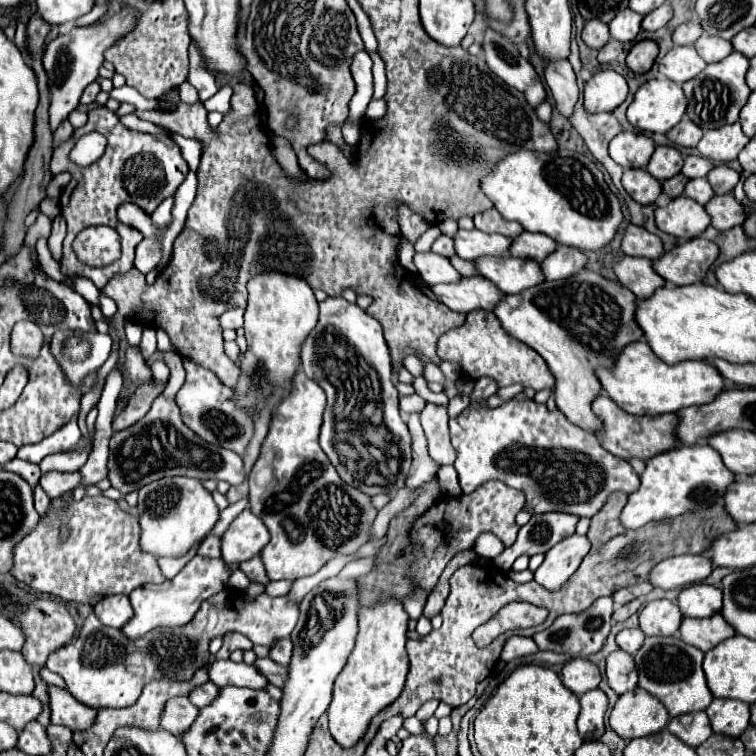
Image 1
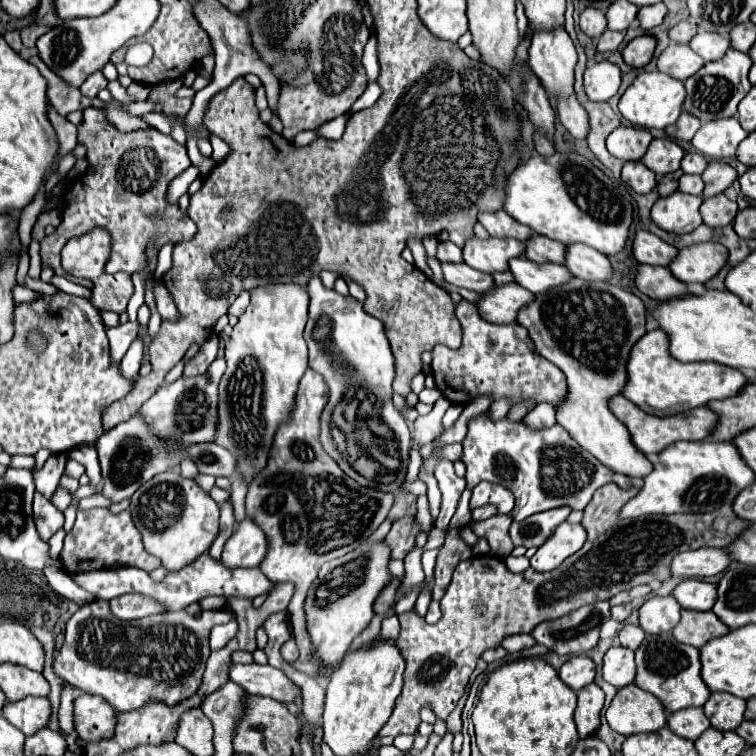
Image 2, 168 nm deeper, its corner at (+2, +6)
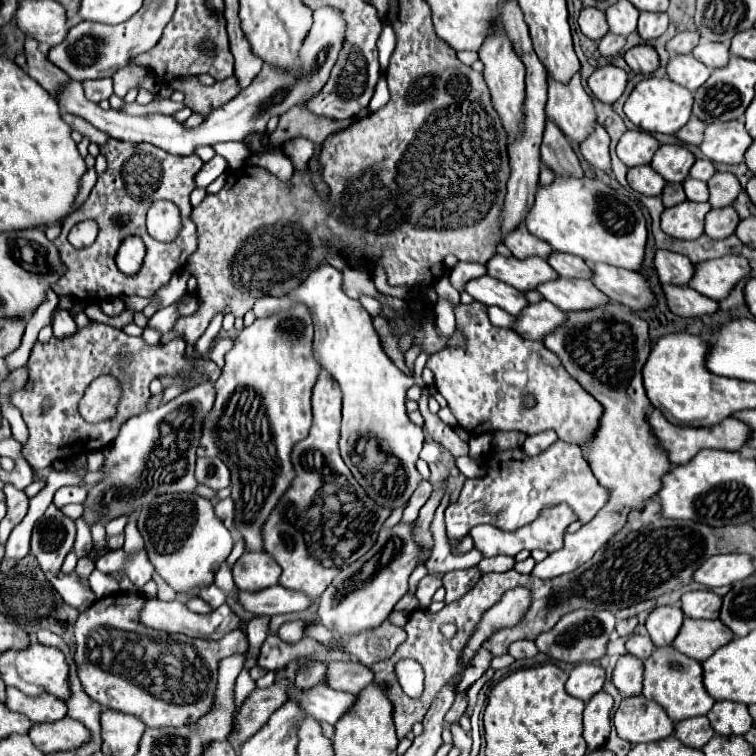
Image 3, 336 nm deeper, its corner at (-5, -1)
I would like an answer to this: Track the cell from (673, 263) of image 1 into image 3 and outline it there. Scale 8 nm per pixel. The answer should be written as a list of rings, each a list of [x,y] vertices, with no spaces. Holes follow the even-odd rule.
[[[726,255],[696,265],[696,275],[692,277],[690,287],[714,301],[720,301],[734,289],[738,281],[748,277],[750,271],[748,259],[740,255]]]

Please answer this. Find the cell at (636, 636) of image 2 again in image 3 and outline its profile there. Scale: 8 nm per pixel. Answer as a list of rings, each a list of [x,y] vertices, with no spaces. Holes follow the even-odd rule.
[[[630,635],[626,641],[626,649],[630,655],[638,657],[638,659],[648,659],[654,651],[654,643],[648,635]]]

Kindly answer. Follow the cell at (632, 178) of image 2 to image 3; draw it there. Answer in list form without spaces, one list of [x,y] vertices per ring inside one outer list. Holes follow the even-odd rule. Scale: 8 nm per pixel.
[[[650,165],[630,167],[628,169],[628,183],[634,191],[638,191],[642,195],[660,195],[666,185],[662,175],[656,175],[656,171]]]

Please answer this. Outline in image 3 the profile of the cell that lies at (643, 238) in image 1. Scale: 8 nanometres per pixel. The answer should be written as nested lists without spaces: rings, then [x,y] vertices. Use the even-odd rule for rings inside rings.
[[[658,249],[656,251],[656,257],[654,257],[654,267],[658,271],[658,277],[660,277],[660,283],[674,283],[674,285],[688,285],[690,279],[694,277],[694,265],[692,261],[688,261],[684,255],[680,253],[674,253],[674,251],[662,251]]]

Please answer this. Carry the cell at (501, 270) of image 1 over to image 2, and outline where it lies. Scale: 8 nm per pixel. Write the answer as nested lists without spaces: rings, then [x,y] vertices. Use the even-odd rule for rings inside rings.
[[[511,258],[509,272],[519,286],[527,288],[533,294],[541,294],[557,284],[563,284],[571,276],[569,270],[561,264],[537,264],[529,262],[527,258]]]

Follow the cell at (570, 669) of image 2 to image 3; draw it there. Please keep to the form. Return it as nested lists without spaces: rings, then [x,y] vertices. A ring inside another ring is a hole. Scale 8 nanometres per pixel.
[[[580,663],[572,669],[566,681],[566,693],[588,701],[594,693],[598,693],[604,685],[604,669],[598,663]]]

